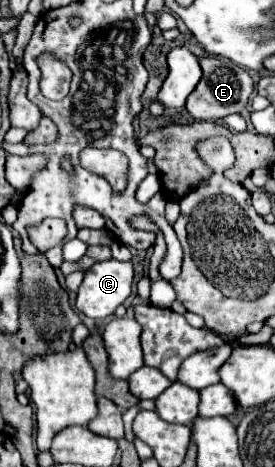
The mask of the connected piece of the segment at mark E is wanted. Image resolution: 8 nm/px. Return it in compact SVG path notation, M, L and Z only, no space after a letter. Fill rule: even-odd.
M204 56L200 60L200 66L204 74L196 90L186 100L188 116L194 120L214 120L216 122L228 114L238 114L248 104L248 98L254 92L254 82L250 74L244 68L236 66L234 62L226 58L218 58L218 56Z

